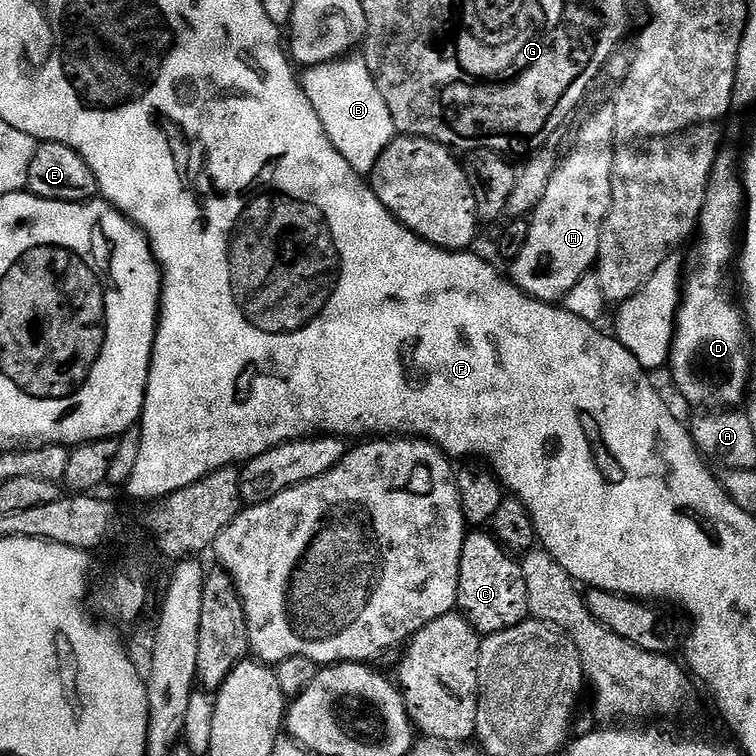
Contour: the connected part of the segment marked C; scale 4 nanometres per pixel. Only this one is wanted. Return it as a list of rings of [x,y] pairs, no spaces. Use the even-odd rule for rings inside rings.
[[[472,530],[464,537],[456,606],[460,615],[470,622],[470,626],[474,626],[484,636],[510,630],[510,626],[518,626],[529,619],[526,582],[522,578],[517,557],[507,552],[491,531]]]

